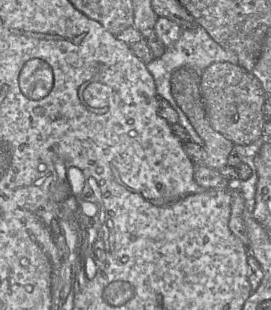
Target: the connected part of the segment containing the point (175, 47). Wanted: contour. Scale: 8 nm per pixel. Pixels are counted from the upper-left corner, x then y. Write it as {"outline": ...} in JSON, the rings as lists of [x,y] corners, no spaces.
{"outline":[[[197,25],[191,29],[182,29],[179,39],[172,46],[167,47],[166,51],[161,57],[154,58],[151,62],[146,64],[147,70],[154,78],[156,92],[159,98],[165,99],[170,104],[170,106],[178,114],[178,124],[186,129],[191,141],[199,144],[202,147],[202,138],[198,135],[188,117],[178,106],[171,94],[171,76],[173,71],[180,67],[189,67],[195,70],[197,73],[202,74],[209,65],[215,62],[229,62],[231,64],[238,64],[238,56],[235,52],[226,50],[220,46],[203,27]]]}

